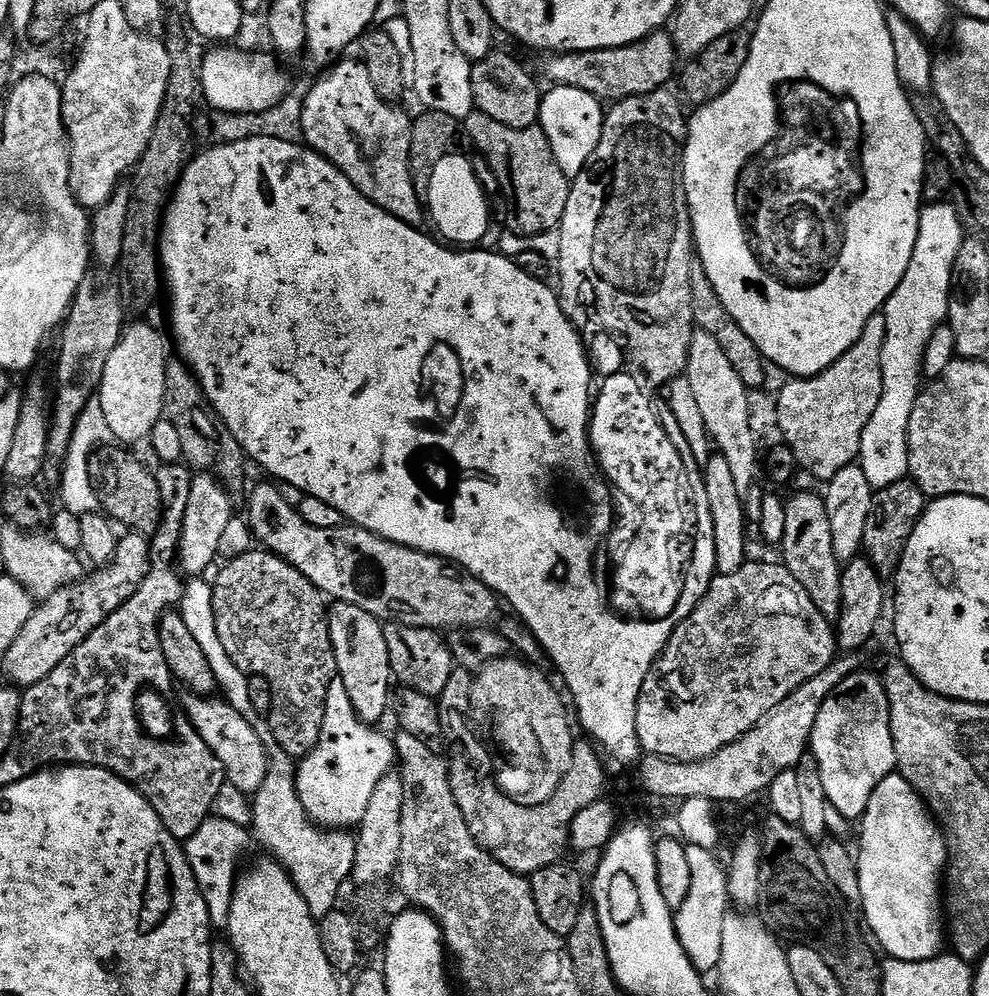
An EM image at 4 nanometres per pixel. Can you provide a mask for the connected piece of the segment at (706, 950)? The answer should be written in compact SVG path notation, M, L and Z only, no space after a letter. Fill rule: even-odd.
M694 846L686 847L686 859L690 862L690 894L686 894L686 902L675 909L676 933L680 939L682 950L690 958L690 962L702 974L715 973L722 958L722 930L726 918L730 915L728 899L728 873L725 865L720 865L717 853L710 848Z

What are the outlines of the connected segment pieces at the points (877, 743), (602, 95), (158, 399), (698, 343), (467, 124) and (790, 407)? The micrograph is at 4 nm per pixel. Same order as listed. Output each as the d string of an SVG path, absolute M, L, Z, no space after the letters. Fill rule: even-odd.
M857 670L852 675L847 676L839 686L833 690L832 696L826 698L826 702L822 706L822 710L818 710L818 722L814 722L814 730L812 731L812 743L810 745L810 754L816 760L818 766L818 774L822 774L822 786L826 790L826 798L829 804L833 804L842 817L849 822L856 822L863 817L866 806L870 806L870 794L874 794L874 790L878 790L878 782L882 782L882 778L893 775L897 771L896 766L896 743L892 737L890 730L890 702L888 695L884 689L884 681L879 675L876 676L872 672L864 672L865 670Z
M667 31L652 32L633 44L621 48L603 48L593 52L562 52L547 57L544 76L556 86L570 86L594 94L602 102L625 100L631 96L641 96L659 92L668 79L678 72L676 43Z
M150 325L125 327L120 344L114 346L114 354L110 354L110 362L106 362L98 393L98 403L106 418L106 426L110 426L112 431L113 441L132 446L128 444L147 441L151 437L152 425L162 418L168 361L169 357L164 356L164 340Z
M693 331L686 377L694 390L715 451L726 458L734 477L734 486L738 486L738 494L747 497L756 480L756 436L752 433L752 416L748 413L750 390L742 378L738 378L734 366L730 366L714 334Z
M475 110L462 121L462 132L472 139L472 144L484 155L490 171L496 175L500 183L500 192L508 203L508 228L520 238L540 238L551 230L559 229L562 214L566 214L566 198L570 198L572 189L570 178L562 174L562 166L558 166L558 158L554 158L554 150L550 150L550 142L544 131L538 126L531 128L507 128L502 122L494 122L490 114Z
M878 314L866 322L862 338L824 372L789 379L775 397L776 424L788 443L787 451L801 469L827 482L846 466L857 463L866 422L874 418L882 398L882 346L886 342L886 318Z

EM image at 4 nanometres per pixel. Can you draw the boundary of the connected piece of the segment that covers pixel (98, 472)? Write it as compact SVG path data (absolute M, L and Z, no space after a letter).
M120 446L101 447L88 462L90 478L96 487L100 508L109 520L119 525L121 529L124 527L128 532L137 532L139 536L151 538L160 526L163 498L159 494L155 471L151 467L148 469L146 465L139 464L128 452L131 451Z

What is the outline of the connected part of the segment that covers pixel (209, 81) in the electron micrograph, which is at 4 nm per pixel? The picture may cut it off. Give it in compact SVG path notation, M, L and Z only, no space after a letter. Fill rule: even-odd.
M236 46L214 49L205 58L204 65L199 65L198 68L202 96L203 99L208 99L208 108L242 115L270 110L275 104L282 102L290 92L288 76L280 69L279 62L281 63L275 55L263 50L244 52ZM240 88L248 88L249 105L240 106Z

